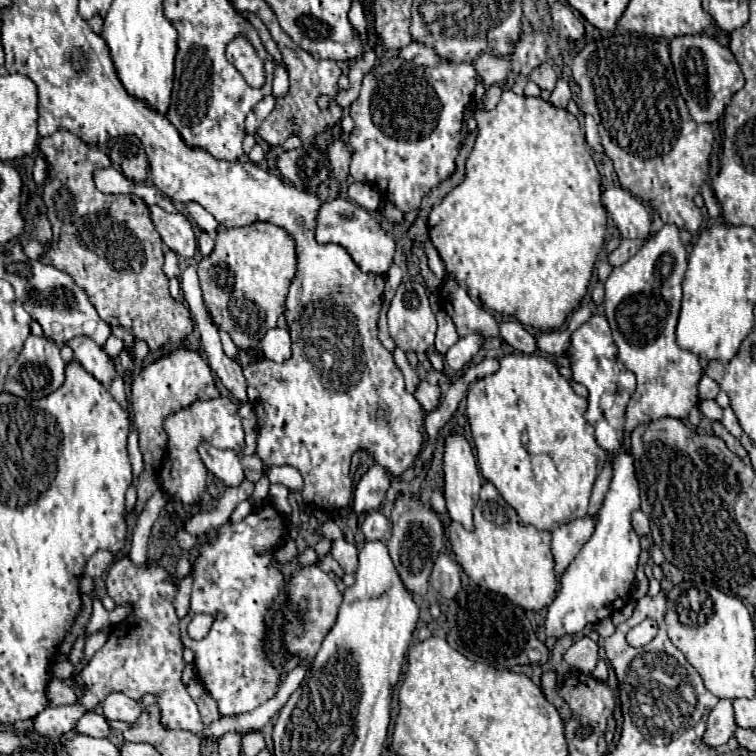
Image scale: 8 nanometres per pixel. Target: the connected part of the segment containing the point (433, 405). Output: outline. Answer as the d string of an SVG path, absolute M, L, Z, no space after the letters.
M421 382L417 392L415 392L417 402L421 404L421 408L425 412L433 412L439 406L439 398L441 398L441 388L437 384L429 384L429 382Z

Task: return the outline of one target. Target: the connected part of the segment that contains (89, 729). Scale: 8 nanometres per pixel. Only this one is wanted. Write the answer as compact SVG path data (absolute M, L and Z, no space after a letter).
M87 712L75 726L75 730L79 734L87 734L93 738L107 738L111 734L111 726L105 720L105 716L97 714L97 712Z

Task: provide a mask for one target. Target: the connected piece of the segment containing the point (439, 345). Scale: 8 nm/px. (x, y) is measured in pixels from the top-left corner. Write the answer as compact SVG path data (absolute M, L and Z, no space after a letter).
M437 312L437 324L439 328L437 328L437 338L435 338L435 348L441 354L445 354L459 340L459 336L457 336L453 320L447 316L447 313Z

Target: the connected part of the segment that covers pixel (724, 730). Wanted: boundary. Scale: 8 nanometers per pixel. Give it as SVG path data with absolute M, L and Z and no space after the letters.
M719 700L717 706L707 716L707 728L703 736L703 744L707 748L717 748L727 744L727 740L737 730L737 724L733 720L733 706L731 700Z

